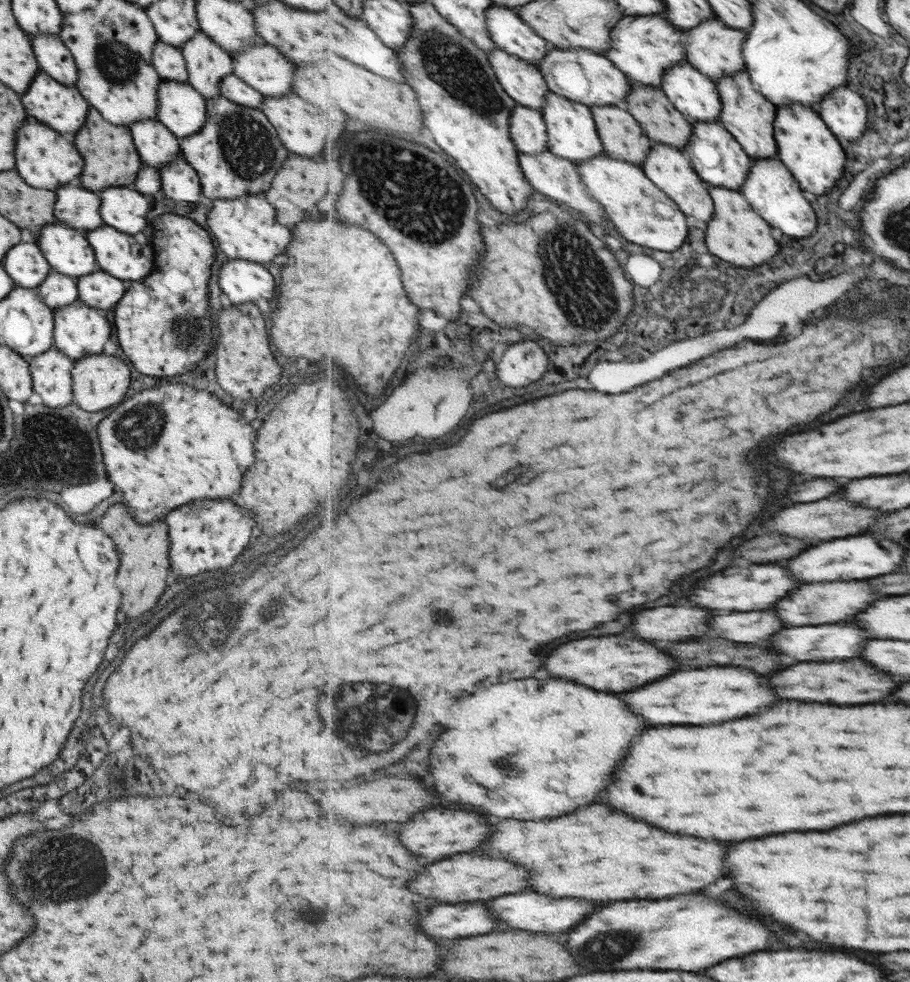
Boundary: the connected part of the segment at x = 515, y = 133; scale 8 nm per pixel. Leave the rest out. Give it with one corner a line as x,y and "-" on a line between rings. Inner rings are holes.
517,103
511,119
512,137
521,153
538,155
548,149
548,126
542,111

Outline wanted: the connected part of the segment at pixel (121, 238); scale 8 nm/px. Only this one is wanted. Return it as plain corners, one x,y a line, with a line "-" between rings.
103,225
83,233
91,246
97,268
119,280
141,280
153,270
153,249
148,243
139,244
131,235

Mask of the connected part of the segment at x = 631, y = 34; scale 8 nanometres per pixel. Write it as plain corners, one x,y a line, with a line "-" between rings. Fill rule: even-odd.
624,15
622,20
612,30
612,43
606,50
606,56
613,60
615,66
625,70
633,80
649,84
651,86
661,86
661,78
665,68
677,64
677,62
688,61
688,51
681,30
677,30
673,24
667,22
667,18
661,15

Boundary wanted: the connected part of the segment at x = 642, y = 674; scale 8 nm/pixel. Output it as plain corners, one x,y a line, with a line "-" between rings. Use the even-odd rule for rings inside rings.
625,636
575,640
575,642
563,644
545,660
545,668
555,678
575,680
603,692
625,692
625,690
645,686
647,682
653,682
655,678
669,676
671,670
675,670
673,666
675,666
675,660
667,656
663,650
659,650
657,646
653,646
651,642
633,640

